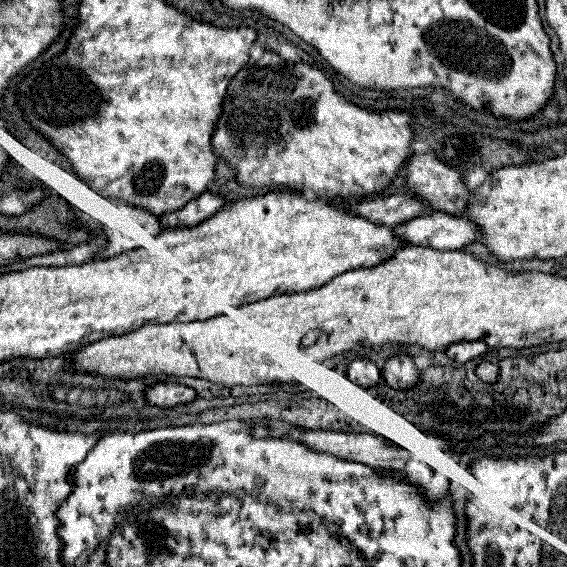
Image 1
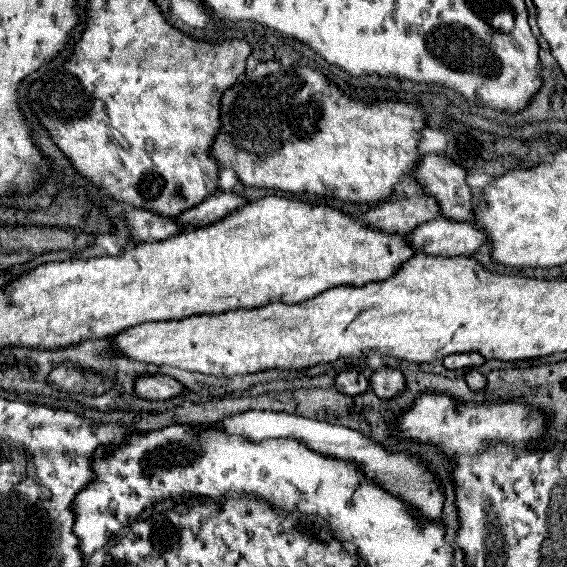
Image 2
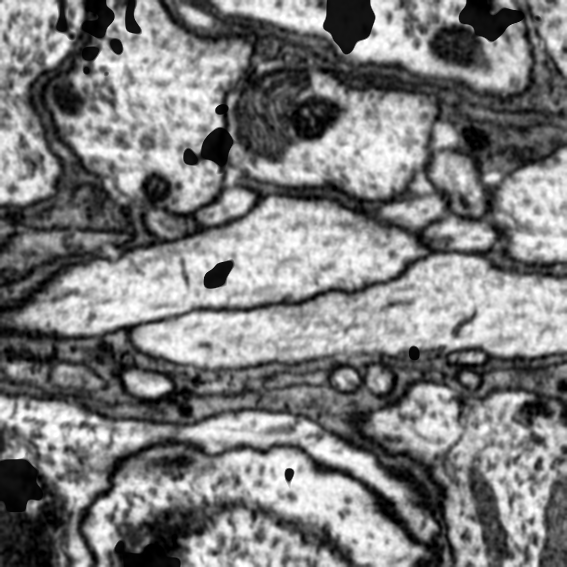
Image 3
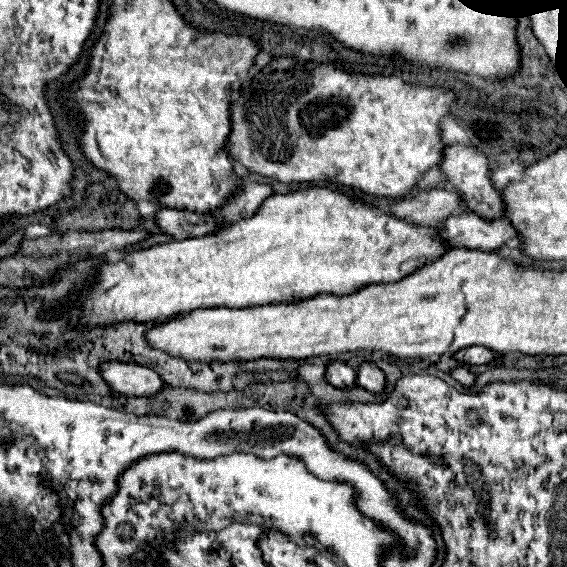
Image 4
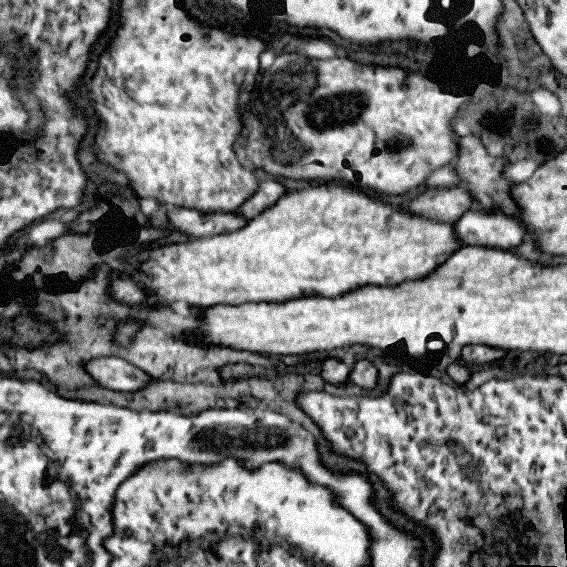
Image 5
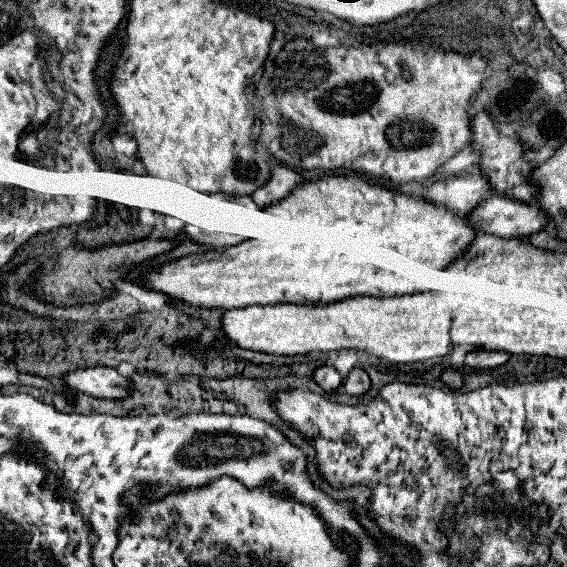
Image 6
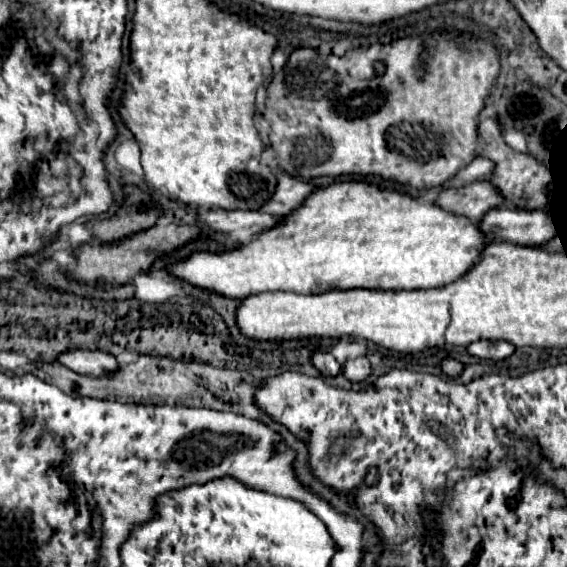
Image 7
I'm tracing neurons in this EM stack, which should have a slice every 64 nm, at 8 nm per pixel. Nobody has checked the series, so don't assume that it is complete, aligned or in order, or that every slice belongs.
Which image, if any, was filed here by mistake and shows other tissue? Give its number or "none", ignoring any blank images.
none

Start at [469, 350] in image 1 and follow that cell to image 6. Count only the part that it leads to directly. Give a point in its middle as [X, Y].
[476, 360]

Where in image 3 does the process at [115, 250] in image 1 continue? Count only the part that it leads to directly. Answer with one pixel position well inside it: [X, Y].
[167, 226]

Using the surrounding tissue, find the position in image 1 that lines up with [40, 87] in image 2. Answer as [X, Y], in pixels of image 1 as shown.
[41, 86]

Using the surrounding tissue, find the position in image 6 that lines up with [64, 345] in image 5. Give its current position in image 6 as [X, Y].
[60, 363]

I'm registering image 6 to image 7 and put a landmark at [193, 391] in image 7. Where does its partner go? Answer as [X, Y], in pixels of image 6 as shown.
[192, 397]

